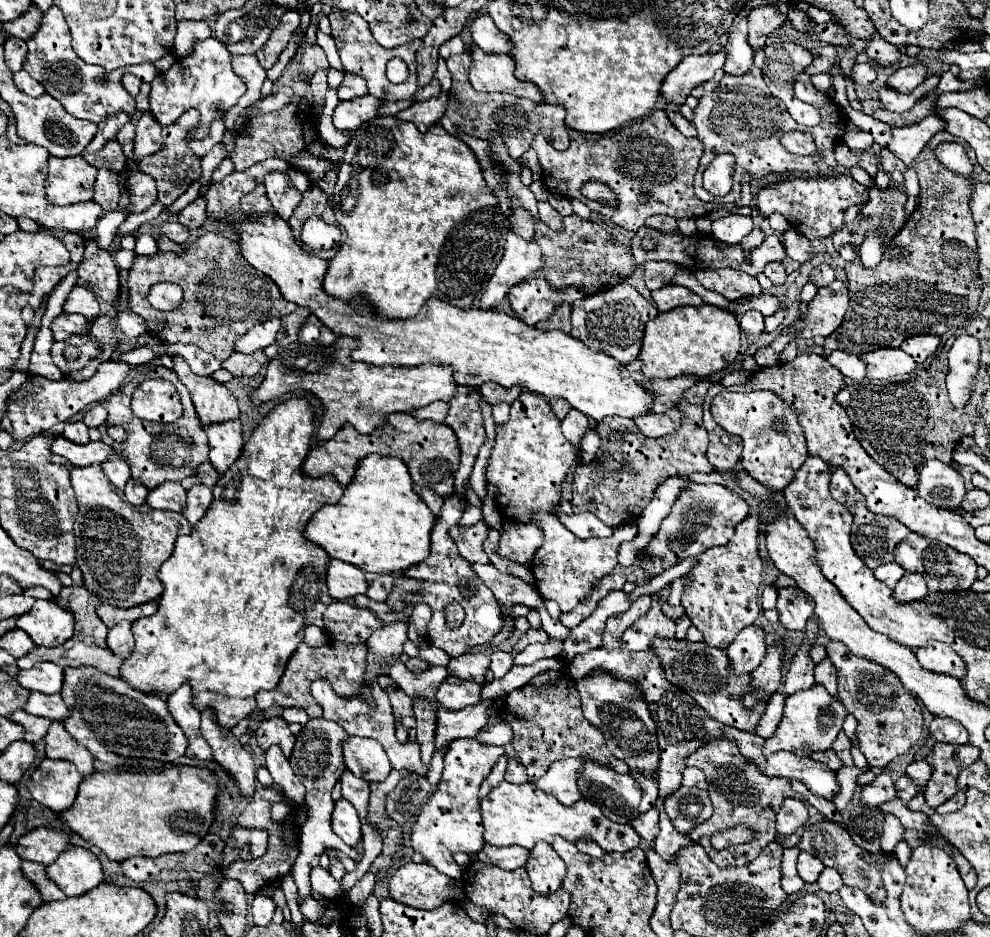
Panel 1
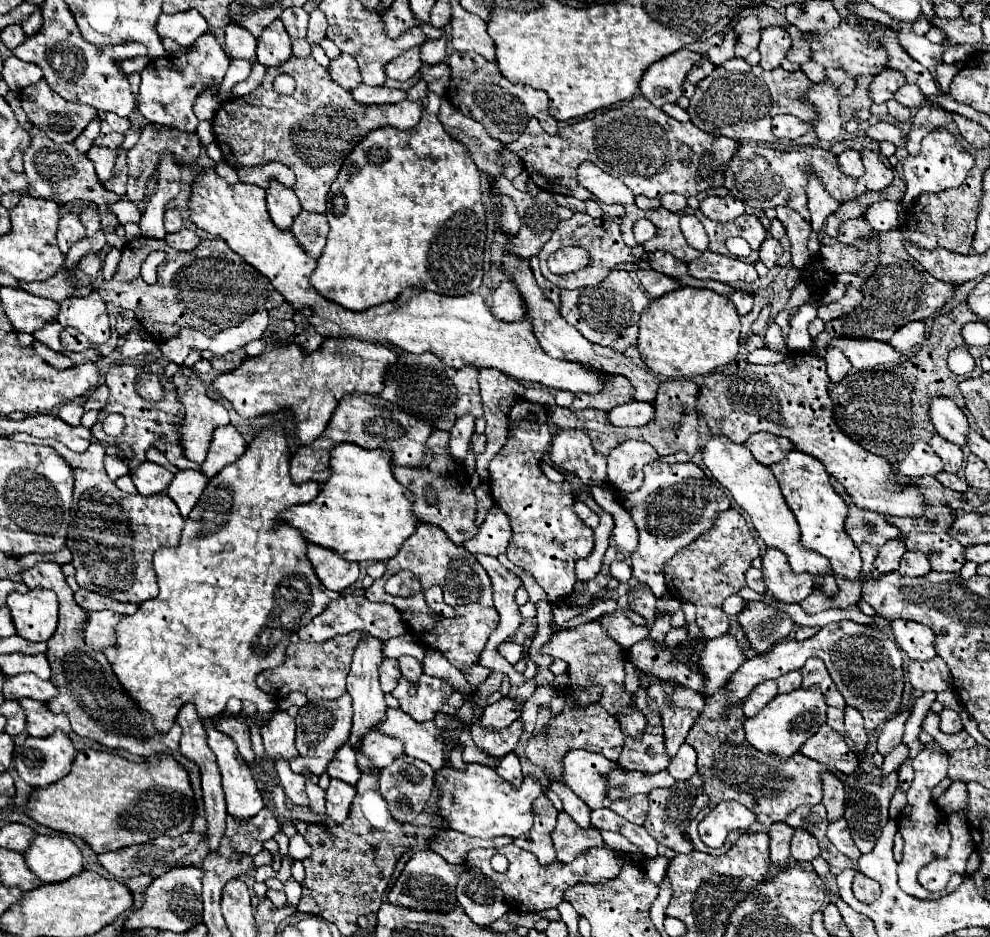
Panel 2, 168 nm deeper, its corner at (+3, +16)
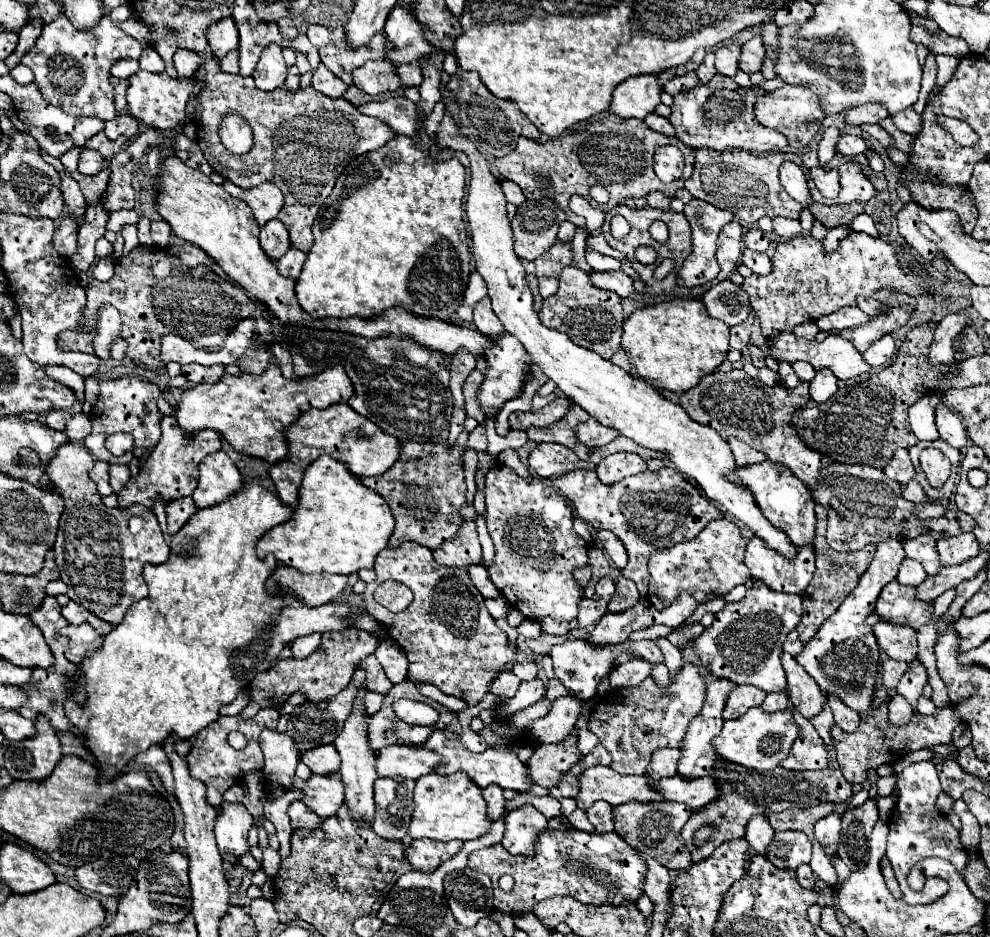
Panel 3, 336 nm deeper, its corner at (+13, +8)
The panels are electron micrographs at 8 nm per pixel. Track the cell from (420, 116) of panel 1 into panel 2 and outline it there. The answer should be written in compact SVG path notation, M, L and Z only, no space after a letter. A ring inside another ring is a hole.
M292 56L288 62L280 64L278 68L268 68L260 86L256 90L252 90L250 94L232 98L232 100L224 100L214 116L216 122L212 120L212 130L214 130L220 150L224 154L226 164L230 164L234 168L242 168L242 166L256 168L256 166L276 162L276 160L286 164L296 174L294 192L302 204L302 210L324 214L326 212L326 194L330 190L330 184L336 180L338 170L340 170L342 162L346 160L346 156L354 150L354 144L358 144L358 140L362 140L374 128L382 128L382 126L392 126L398 130L414 128L420 122L420 112L422 112L422 104L410 102L410 100L402 100L398 104L362 106L352 98L352 94L348 90L338 88L338 84L334 84L330 80L328 70L322 68L314 58L298 60ZM278 74L290 74L296 80L296 90L290 96L282 96L272 88L272 82Z

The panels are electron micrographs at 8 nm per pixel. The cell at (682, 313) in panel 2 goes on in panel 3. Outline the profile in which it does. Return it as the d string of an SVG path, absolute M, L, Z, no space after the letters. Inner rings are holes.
M668 298L632 312L624 322L622 348L630 356L628 360L636 378L646 380L658 390L686 392L726 360L728 330L728 324L706 312L702 300Z

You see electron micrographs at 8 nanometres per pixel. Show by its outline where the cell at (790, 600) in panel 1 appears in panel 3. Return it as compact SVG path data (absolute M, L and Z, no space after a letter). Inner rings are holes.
M756 536L748 542L744 564L752 572L752 578L768 584L768 588L784 594L802 594L806 586L810 584L812 572L814 572L814 550L812 548L800 548L800 556L796 560L784 560L778 552L772 552L764 542L760 542Z

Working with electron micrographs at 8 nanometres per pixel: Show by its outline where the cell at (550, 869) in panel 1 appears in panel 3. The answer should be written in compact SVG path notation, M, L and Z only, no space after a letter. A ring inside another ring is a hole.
M524 804L506 816L506 832L502 846L514 856L534 856L534 844L538 836L548 828L548 820L532 804Z

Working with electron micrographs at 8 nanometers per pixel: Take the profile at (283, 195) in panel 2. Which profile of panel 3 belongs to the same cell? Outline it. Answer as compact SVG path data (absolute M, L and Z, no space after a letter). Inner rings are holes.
M278 218L268 220L260 230L260 246L268 256L272 256L272 260L278 260L290 248L288 228Z

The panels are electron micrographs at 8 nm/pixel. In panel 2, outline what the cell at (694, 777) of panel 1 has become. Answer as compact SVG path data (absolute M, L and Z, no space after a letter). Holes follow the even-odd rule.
M684 742L680 746L680 750L676 752L676 756L670 760L666 770L676 780L688 780L690 776L694 776L694 770L696 770L696 752L694 752L694 748Z

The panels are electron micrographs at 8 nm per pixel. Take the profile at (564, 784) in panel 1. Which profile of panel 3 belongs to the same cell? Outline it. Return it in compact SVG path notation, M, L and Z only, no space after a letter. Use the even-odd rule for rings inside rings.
M592 766L578 776L576 804L580 810L588 810L596 800L606 800L612 806L626 804L628 800L654 802L662 800L654 788L648 786L646 776L622 776L608 766Z

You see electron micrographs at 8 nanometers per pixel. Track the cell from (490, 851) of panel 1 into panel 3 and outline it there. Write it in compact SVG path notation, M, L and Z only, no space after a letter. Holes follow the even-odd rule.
M414 840L406 848L406 858L412 864L412 868L422 870L422 872L432 872L436 870L442 862L450 860L464 848L462 840L452 840L452 842L438 842L438 840Z

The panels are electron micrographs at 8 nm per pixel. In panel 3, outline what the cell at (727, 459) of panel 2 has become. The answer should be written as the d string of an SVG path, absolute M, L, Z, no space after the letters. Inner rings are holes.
M446 110L446 116L440 122L438 146L462 150L470 158L472 176L470 176L468 198L466 198L466 218L472 236L470 248L474 254L476 270L488 284L488 296L492 298L492 308L496 316L502 320L506 332L510 332L522 342L532 364L538 366L550 380L554 380L556 386L568 398L572 398L580 408L584 408L598 422L618 428L620 434L632 438L636 444L644 448L666 452L672 464L682 474L694 478L702 486L704 494L712 502L716 502L726 514L744 522L754 532L754 536L758 536L768 548L776 550L780 556L788 560L794 560L798 556L796 546L788 540L788 536L780 528L772 526L764 518L760 506L754 500L754 494L748 488L742 488L742 484L728 480L728 474L732 474L738 468L738 464L732 458L728 442L722 440L722 436L716 430L708 428L706 424L698 424L690 420L686 410L680 404L674 404L672 400L660 396L660 392L648 386L644 380L634 378L630 372L598 356L596 352L576 346L566 334L552 330L540 322L538 312L534 310L532 292L526 284L524 266L520 264L520 258L514 254L512 248L514 236L506 216L506 198L502 194L502 188L494 178L494 174L490 172L486 158L476 150L474 142L460 132L450 110Z

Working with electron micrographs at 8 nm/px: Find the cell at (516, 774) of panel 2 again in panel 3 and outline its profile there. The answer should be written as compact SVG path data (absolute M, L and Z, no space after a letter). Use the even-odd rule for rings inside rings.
M490 784L482 790L484 800L488 800L488 814L492 816L492 820L498 820L504 814L504 806L506 806L506 798L504 798L504 790L498 784Z

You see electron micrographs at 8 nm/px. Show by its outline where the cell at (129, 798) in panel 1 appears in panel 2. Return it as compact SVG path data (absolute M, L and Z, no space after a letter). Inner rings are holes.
M96 750L78 752L72 772L46 788L34 788L24 806L32 820L82 838L96 854L142 844L158 834L176 838L190 832L194 808L188 772L170 754L136 764Z

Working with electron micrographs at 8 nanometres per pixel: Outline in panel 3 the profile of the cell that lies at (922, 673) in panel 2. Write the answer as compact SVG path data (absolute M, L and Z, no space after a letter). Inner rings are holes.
M886 660L882 664L882 682L886 688L896 688L904 672L908 670L906 662L896 662L896 660Z

